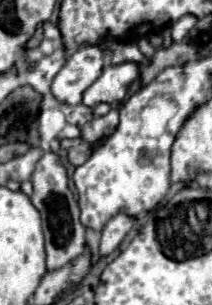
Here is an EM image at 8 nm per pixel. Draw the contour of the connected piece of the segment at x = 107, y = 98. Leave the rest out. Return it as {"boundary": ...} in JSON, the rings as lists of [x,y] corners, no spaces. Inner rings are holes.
{"boundary":[[[138,64],[104,66],[100,78],[82,94],[82,104],[94,108],[100,102],[106,102],[106,104],[122,102],[128,94],[128,86],[136,78],[138,78]]]}

